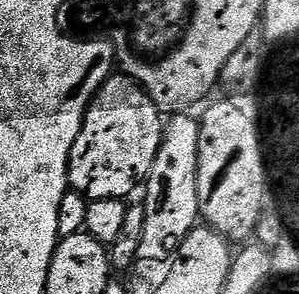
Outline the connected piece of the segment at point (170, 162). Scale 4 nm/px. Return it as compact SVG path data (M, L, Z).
M175 114L166 121L153 170L146 178L147 193L141 197L145 210L145 235L141 238L138 258L172 259L185 238L200 223L197 194L199 122L194 115L187 115L191 114Z

